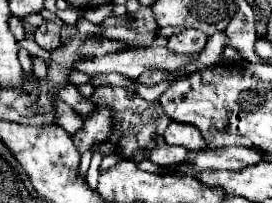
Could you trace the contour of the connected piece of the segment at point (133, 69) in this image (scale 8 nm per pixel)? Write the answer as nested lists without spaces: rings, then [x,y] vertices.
[[[146,48],[146,50],[122,50],[116,54],[106,54],[94,60],[80,60],[76,70],[86,74],[122,74],[126,78],[138,78],[146,70],[168,70],[174,72],[176,68],[190,62],[194,56],[174,56],[174,52],[166,52],[162,48]]]

